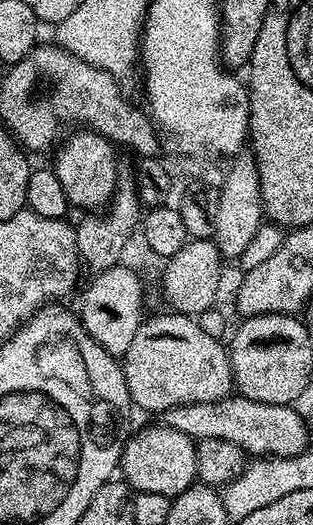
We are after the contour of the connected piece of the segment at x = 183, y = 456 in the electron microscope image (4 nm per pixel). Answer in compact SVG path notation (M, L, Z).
M162 424L147 426L136 434L134 431L123 444L122 481L126 482L132 491L141 494L157 492L166 498L174 498L175 495L188 490L190 486L196 485L195 443L196 439L185 436L185 432L177 432L173 427Z

